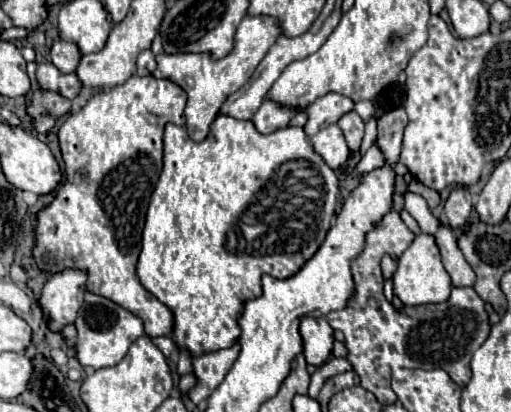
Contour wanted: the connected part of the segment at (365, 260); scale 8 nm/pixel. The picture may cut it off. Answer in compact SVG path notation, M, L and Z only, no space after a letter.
M388 212L368 234L364 250L352 260L352 278L354 278L354 294L348 298L344 310L330 312L326 316L328 324L334 330L342 330L348 348L348 360L358 372L362 386L372 394L386 392L390 388L390 364L384 358L384 352L392 350L394 344L402 344L402 348L422 348L422 368L442 368L450 372L450 378L458 386L466 386L470 380L470 358L472 352L482 346L488 338L490 322L484 310L484 302L476 294L474 288L454 288L448 302L440 306L416 306L404 308L398 312L390 302L386 302L382 288L382 270L380 258L384 254L396 256L398 260L404 250L412 244L414 234L400 220L398 212Z

